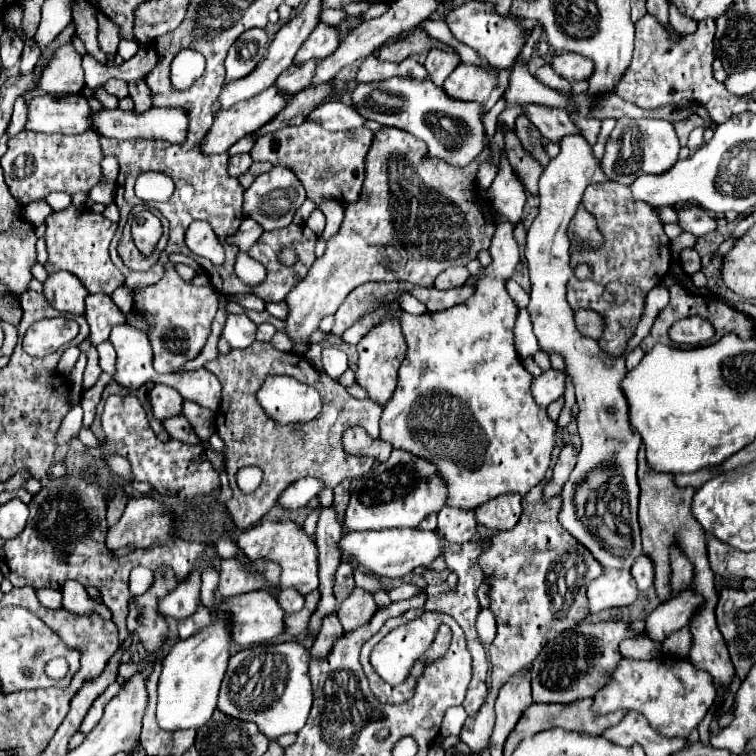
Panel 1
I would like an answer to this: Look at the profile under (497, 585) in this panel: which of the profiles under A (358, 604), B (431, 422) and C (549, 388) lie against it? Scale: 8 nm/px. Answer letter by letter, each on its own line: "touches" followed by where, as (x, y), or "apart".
A: apart
B: touches (533, 487)
C: apart

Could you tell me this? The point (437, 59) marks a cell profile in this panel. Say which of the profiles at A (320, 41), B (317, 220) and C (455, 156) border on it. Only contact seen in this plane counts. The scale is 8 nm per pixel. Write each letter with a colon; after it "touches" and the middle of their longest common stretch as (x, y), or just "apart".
A: apart
B: apart
C: touches (434, 84)

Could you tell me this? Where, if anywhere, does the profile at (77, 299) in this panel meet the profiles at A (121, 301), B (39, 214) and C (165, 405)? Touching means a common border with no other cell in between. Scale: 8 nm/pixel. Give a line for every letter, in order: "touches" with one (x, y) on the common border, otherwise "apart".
A: apart
B: apart
C: apart

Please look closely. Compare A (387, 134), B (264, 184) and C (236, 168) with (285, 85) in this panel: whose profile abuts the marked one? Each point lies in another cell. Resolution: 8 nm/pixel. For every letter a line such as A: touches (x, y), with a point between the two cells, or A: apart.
A: apart
B: apart
C: apart

